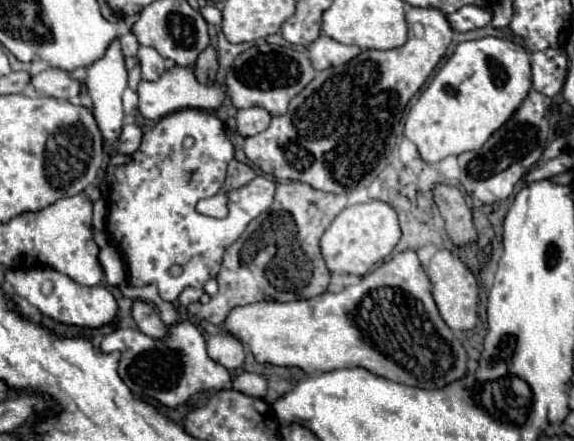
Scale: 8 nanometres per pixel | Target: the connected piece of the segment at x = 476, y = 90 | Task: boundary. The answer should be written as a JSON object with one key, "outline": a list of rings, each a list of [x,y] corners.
{"outline":[[[498,37],[464,41],[410,107],[404,135],[418,147],[426,163],[438,163],[448,155],[476,151],[512,117],[530,89],[530,57],[524,47]]]}

